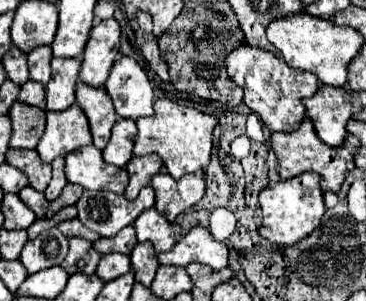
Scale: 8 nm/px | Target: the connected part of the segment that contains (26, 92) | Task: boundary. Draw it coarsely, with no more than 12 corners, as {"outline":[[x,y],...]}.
{"outline":[[21,85],[19,101],[45,109],[45,85]]}

